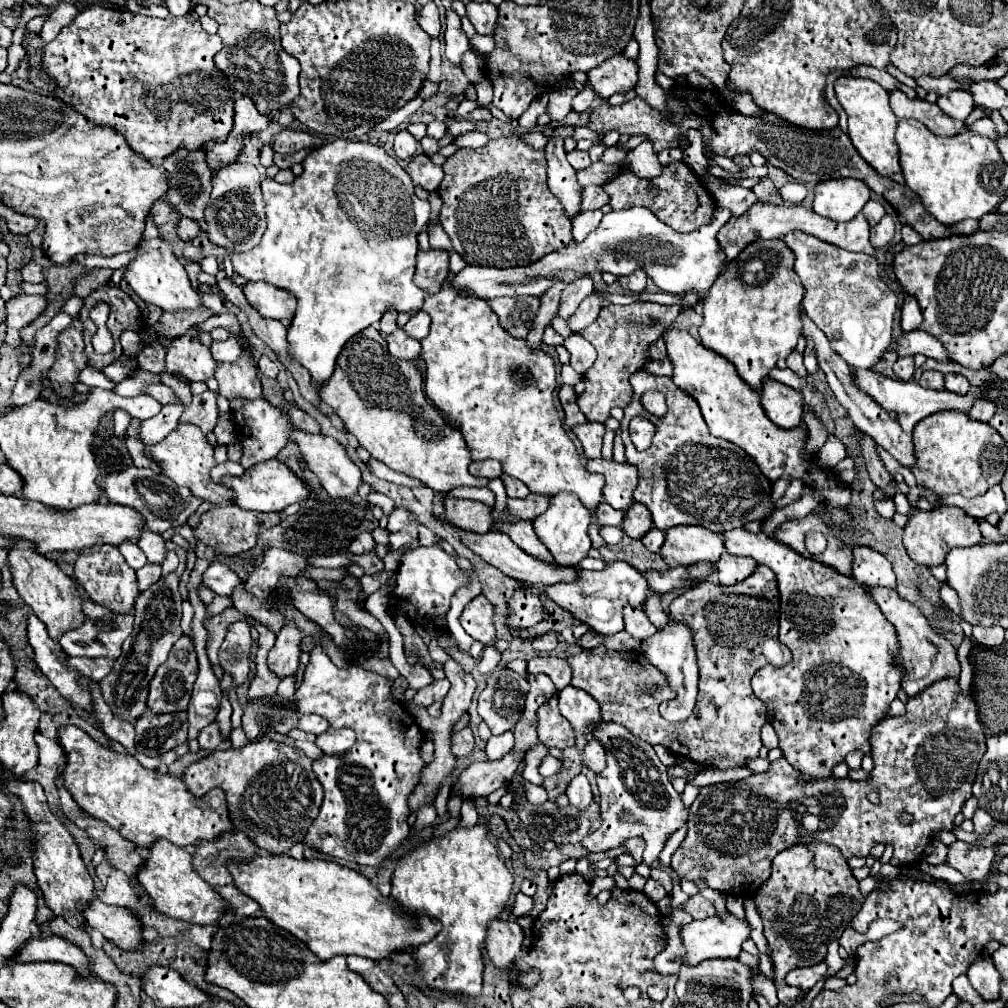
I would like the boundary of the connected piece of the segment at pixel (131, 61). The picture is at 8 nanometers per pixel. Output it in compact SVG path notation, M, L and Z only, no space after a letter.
M93 4L86 8L84 12L80 12L74 22L66 28L62 28L62 32L50 42L46 44L44 48L44 60L42 60L42 66L44 70L56 80L56 84L60 86L58 90L58 96L70 104L72 108L76 108L78 112L82 112L92 124L96 126L110 126L110 128L116 128L128 142L128 146L142 154L144 158L152 160L152 158L164 158L168 154L172 154L176 148L180 146L190 146L190 148L202 148L206 142L210 140L224 140L224 136L230 132L232 128L232 90L228 88L228 82L224 80L224 76L216 70L214 66L214 54L220 52L222 48L222 42L220 42L220 36L214 34L210 36L208 32L204 32L204 28L200 26L200 22L192 16L168 16L164 20L160 18L150 18L150 16L140 16L140 14L132 14L130 10L126 8L105 8L99 4Z

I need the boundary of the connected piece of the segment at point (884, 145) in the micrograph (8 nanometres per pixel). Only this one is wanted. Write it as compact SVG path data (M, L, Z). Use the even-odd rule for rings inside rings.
M842 74L834 82L836 98L842 104L842 108L848 114L848 136L858 150L858 154L880 174L896 180L898 184L906 184L902 168L900 168L900 156L896 146L896 124L898 118L890 108L888 92L874 80L868 78L854 78L850 74Z

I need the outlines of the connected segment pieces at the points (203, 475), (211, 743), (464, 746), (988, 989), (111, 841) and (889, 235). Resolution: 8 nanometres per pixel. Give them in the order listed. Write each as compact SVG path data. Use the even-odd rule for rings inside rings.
M188 424L178 426L160 444L146 446L146 452L160 464L164 476L168 476L170 480L174 480L178 486L188 488L202 502L210 502L216 508L234 506L234 492L232 492L232 488L226 488L224 484L214 484L212 478L210 478L210 472L212 472L212 468L218 462L214 460L214 448L208 444L206 436L200 432L200 428L188 426Z
M216 720L200 730L198 742L200 742L200 748L204 748L204 750L210 750L210 752L216 750L216 746L222 742L222 734L220 734L220 728L218 728Z
M464 728L464 730L458 730L456 732L456 740L452 740L452 752L458 754L458 758L464 758L472 752L474 748L474 736L470 732L470 728Z
M980 956L976 958L970 968L968 968L968 978L974 990L984 998L984 1000L996 1000L996 988L1000 988L1000 972L992 964L990 956Z
M90 818L90 824L88 824L88 834L102 842L106 852L108 852L108 860L112 862L114 868L120 868L124 870L128 876L136 876L136 870L138 866L142 864L142 858L140 854L134 850L134 844L124 840L116 830L108 828L108 824L96 820L96 818Z
M884 216L872 230L870 230L870 242L872 242L872 246L874 248L882 248L882 246L886 246L892 238L894 238L894 220L892 220L892 216Z

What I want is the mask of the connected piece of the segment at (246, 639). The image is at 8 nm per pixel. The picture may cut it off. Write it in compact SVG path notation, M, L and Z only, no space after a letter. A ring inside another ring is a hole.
M238 620L236 624L228 626L226 640L220 648L220 666L228 670L236 684L242 684L250 672L250 624Z

